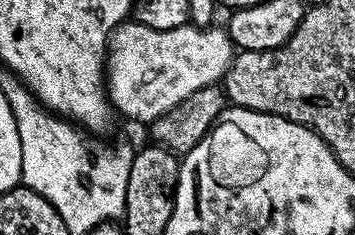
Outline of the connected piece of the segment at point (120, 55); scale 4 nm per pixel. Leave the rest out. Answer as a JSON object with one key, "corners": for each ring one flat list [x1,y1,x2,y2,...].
{"corners":[[122,22,109,35,107,45,107,95,112,107,133,120,152,122,187,94,224,81,235,49,224,27,198,28,192,23,171,30,155,30,136,22]]}

